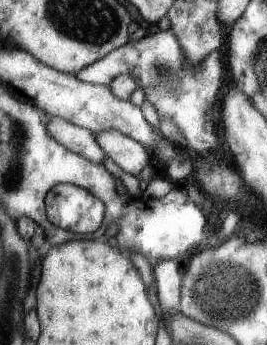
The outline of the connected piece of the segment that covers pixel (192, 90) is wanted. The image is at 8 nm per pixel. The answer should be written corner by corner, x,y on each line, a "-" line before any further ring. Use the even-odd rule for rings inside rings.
171,29
159,30
153,35
147,34
142,39
131,40
129,44
114,49
101,60
80,69
77,76
90,84
109,86
119,74
133,74
136,87
144,89
145,98
155,107
160,119
165,115
173,119
175,125
179,125
179,129
186,135
187,148
194,153
203,154
219,147
217,127
213,121
215,115
211,113
215,113
213,105
223,81
221,53
223,47
215,49
201,65
191,67
177,35

